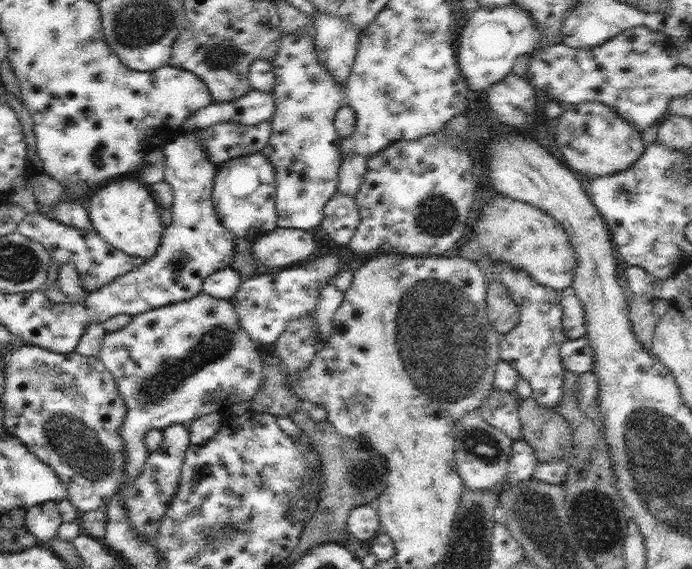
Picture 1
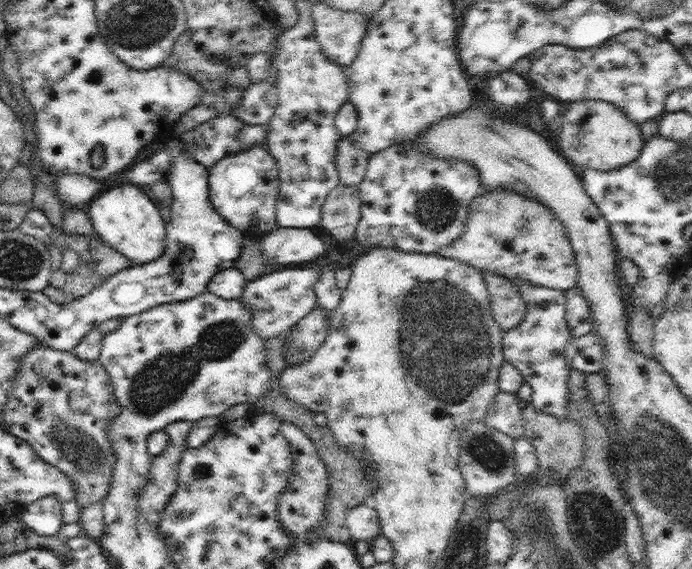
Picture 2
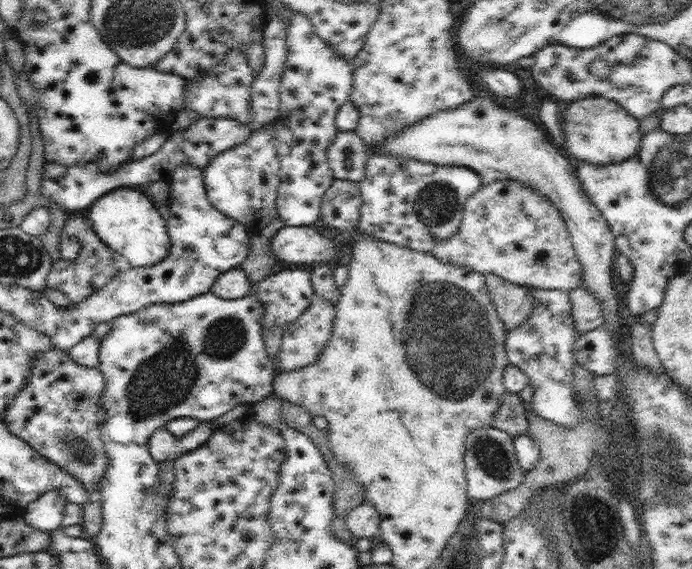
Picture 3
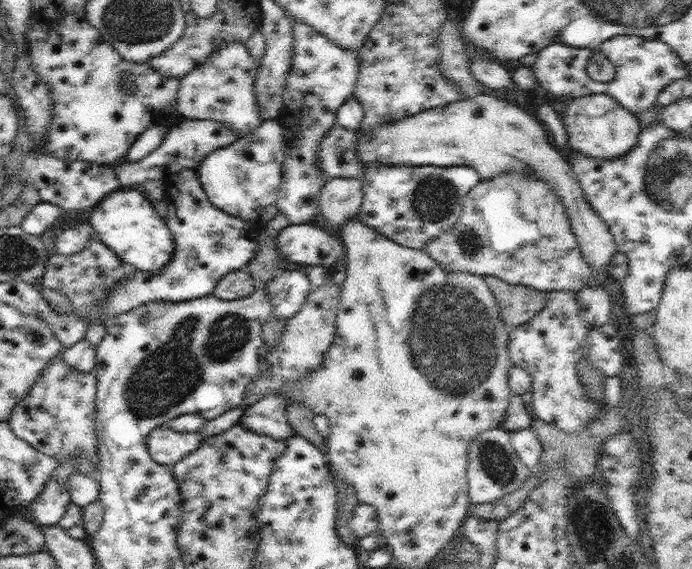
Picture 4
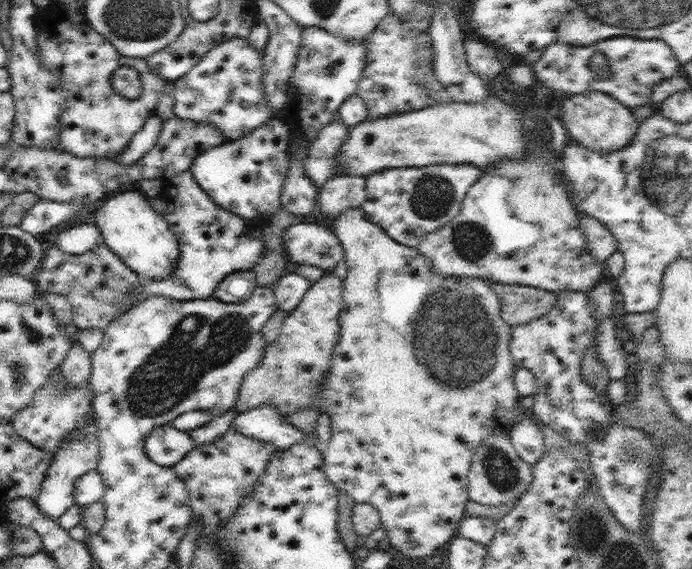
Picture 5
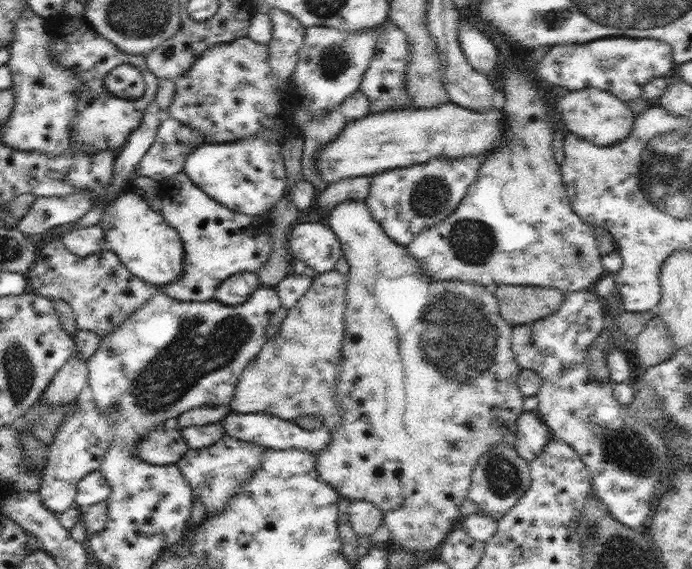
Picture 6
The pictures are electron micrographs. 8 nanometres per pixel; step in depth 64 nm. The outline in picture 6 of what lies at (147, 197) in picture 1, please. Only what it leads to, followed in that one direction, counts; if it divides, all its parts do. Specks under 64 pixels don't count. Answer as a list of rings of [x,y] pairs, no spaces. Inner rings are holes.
[[[126,192],[111,200],[98,224],[104,229],[107,245],[118,255],[122,264],[125,264],[134,276],[141,278],[153,289],[158,291],[160,286],[172,284],[184,274],[184,247],[178,231],[171,227],[160,213],[154,211],[146,203],[143,194]]]

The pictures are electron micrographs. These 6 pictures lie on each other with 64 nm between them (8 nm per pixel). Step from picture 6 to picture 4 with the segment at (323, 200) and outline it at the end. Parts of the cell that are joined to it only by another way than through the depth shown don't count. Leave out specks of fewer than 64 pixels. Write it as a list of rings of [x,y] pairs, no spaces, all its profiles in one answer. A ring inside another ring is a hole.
[[[336,177],[328,179],[322,187],[319,212],[331,224],[344,225],[359,217],[364,193],[360,177]]]

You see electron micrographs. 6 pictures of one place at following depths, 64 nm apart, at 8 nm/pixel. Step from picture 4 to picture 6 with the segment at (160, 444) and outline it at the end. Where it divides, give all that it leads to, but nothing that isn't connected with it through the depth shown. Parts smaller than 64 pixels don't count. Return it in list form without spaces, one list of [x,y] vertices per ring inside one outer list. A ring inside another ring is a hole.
[[[158,430],[144,437],[136,447],[136,458],[158,466],[176,463],[188,450],[188,445],[180,436],[181,430]]]

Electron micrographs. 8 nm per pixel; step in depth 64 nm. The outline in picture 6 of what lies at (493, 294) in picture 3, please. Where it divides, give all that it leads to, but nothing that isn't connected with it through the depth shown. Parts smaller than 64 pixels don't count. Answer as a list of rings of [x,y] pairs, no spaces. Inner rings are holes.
[[[500,285],[497,288],[493,288],[493,291],[498,299],[500,316],[513,327],[531,324],[537,319],[550,316],[564,304],[565,292],[556,287]]]

